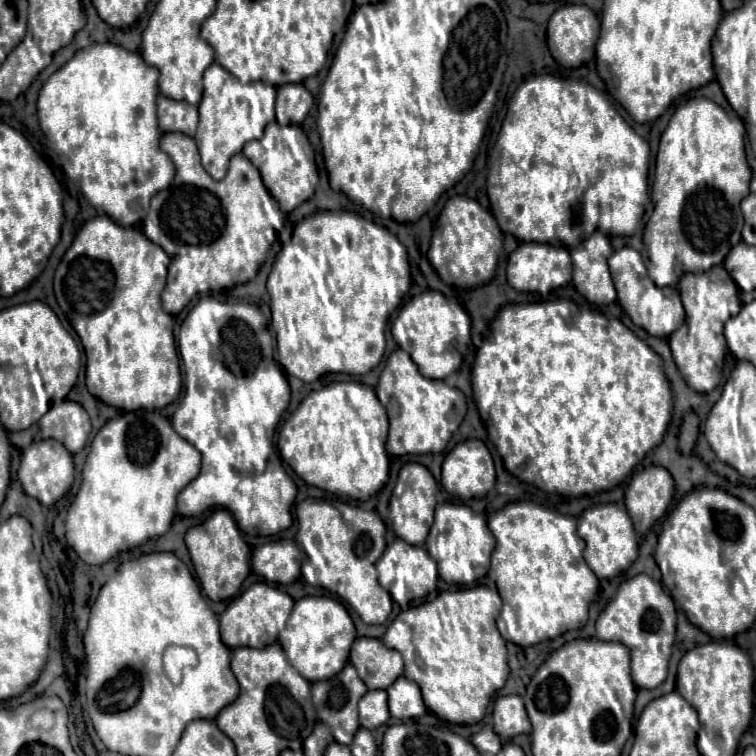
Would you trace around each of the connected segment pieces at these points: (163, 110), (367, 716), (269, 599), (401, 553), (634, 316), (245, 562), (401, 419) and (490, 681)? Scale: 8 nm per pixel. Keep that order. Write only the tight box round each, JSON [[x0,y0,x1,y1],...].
[[157,96,199,136],[359,690,389,730],[219,582,293,648],[375,538,437,608],[609,246,685,338],[185,510,251,602],[375,348,465,456],[383,586,509,724]]

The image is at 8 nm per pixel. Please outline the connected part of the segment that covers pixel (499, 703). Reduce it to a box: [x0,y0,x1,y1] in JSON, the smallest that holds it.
[493,696,531,742]

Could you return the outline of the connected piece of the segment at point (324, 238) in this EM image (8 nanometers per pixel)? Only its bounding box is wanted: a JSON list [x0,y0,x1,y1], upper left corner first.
[267,210,411,382]

